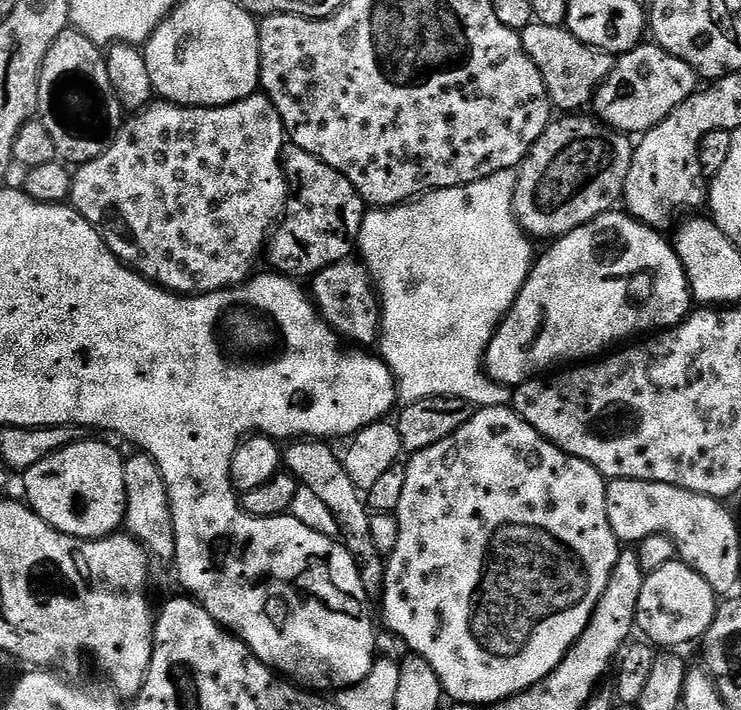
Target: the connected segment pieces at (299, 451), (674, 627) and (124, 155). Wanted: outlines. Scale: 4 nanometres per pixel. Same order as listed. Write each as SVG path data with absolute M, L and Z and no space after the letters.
M297 438L283 449L282 464L303 488L318 494L318 498L322 498L322 503L330 509L330 514L334 514L334 522L338 522L340 527L339 539L360 567L365 597L369 601L379 601L384 595L386 560L370 538L370 509L361 489L357 488L354 482L350 482L350 474L346 474L343 459L328 444L331 443L320 438Z
M674 558L666 562L666 566L658 566L658 570L645 575L638 594L634 624L645 641L656 646L661 644L659 647L664 650L676 650L679 644L701 639L717 607L718 596L712 591L710 582L683 560Z
M263 94L248 96L226 106L217 108L183 108L181 104L153 102L139 112L129 115L120 125L120 132L114 142L106 150L106 154L98 154L90 162L79 165L72 174L71 207L76 209L86 222L90 222L98 230L98 234L106 242L106 246L122 263L135 272L167 288L170 292L181 294L199 294L216 292L220 288L229 288L232 284L240 284L253 275L256 259L261 259L266 241L273 231L274 225L281 219L284 206L288 203L288 180L284 176L282 157L286 147L284 123L274 110L270 98Z

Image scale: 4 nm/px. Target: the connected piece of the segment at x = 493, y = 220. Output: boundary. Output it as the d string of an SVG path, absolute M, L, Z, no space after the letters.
M507 170L495 172L478 182L470 182L462 186L433 188L431 192L425 192L406 204L395 204L392 208L372 208L365 211L358 237L358 256L372 276L372 283L376 285L380 301L378 352L392 372L392 377L396 379L396 390L399 399L404 404L413 404L415 400L421 400L427 396L453 396L462 398L467 404L481 408L488 408L492 405L488 400L488 392L494 385L484 370L484 351L488 348L493 333L499 328L500 321L504 319L512 303L515 302L516 295L526 282L534 263L533 241L520 229L520 223L516 221L516 216L512 212L512 198L515 189L516 172Z

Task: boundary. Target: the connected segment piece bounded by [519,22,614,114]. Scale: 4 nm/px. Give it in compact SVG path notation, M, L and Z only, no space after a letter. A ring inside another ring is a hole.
M533 22L527 24L519 34L526 54L534 62L534 66L538 66L538 74L542 74L542 82L546 86L553 109L561 113L579 113L583 109L580 107L583 104L585 107L591 101L596 85L612 69L613 53L583 44L578 38L574 38L574 34L568 32L567 27L555 28Z

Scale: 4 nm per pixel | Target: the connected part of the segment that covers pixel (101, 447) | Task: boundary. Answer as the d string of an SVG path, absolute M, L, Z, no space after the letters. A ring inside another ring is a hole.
M85 438L51 452L24 473L24 492L29 508L54 530L83 540L113 535L124 523L126 482L122 482L124 456L100 440Z

